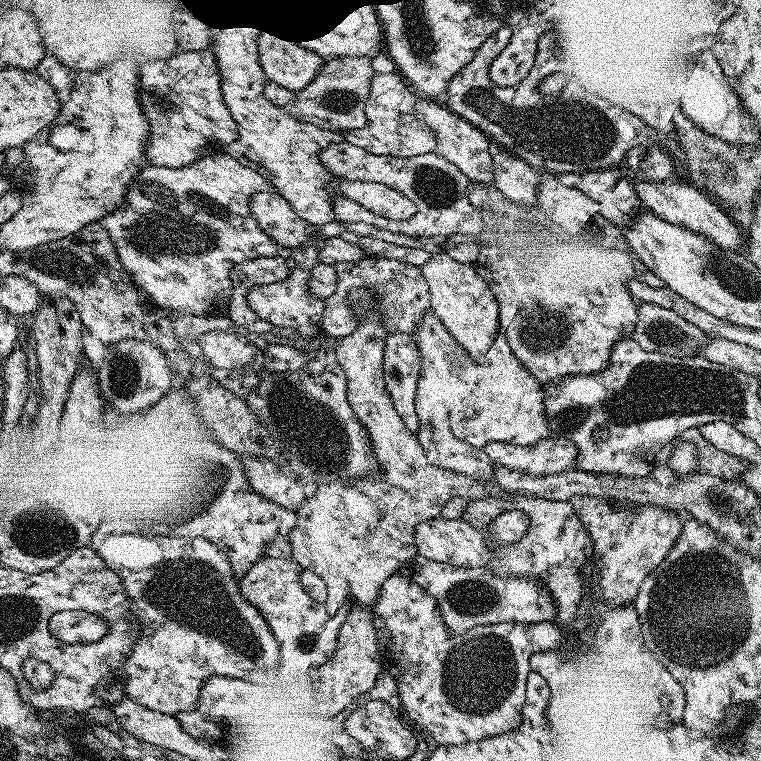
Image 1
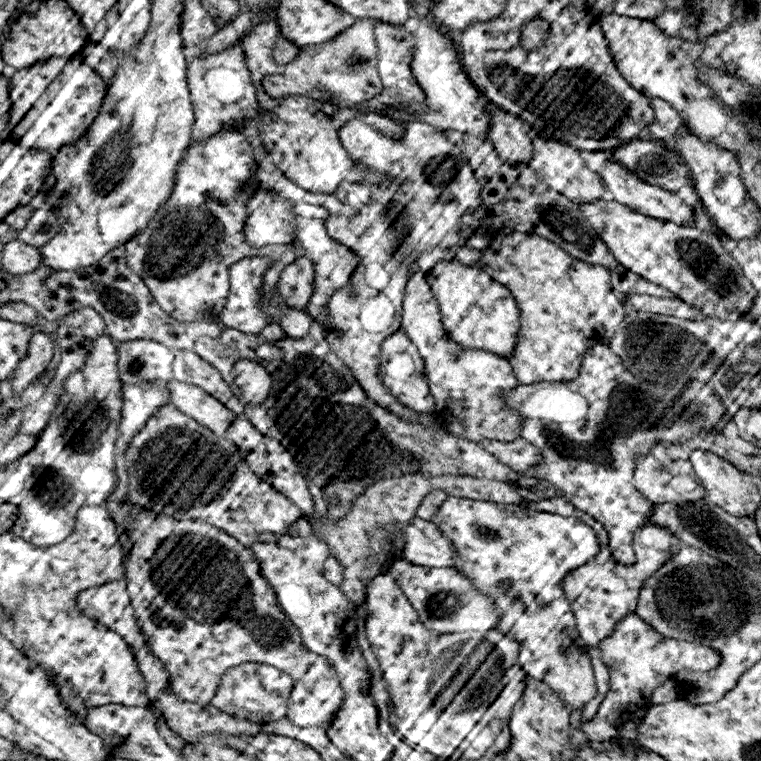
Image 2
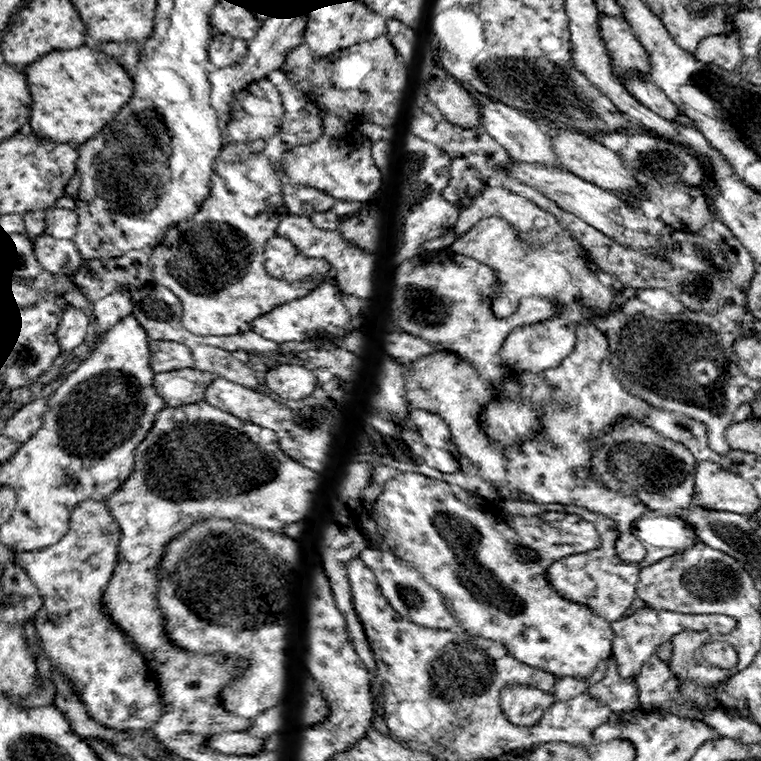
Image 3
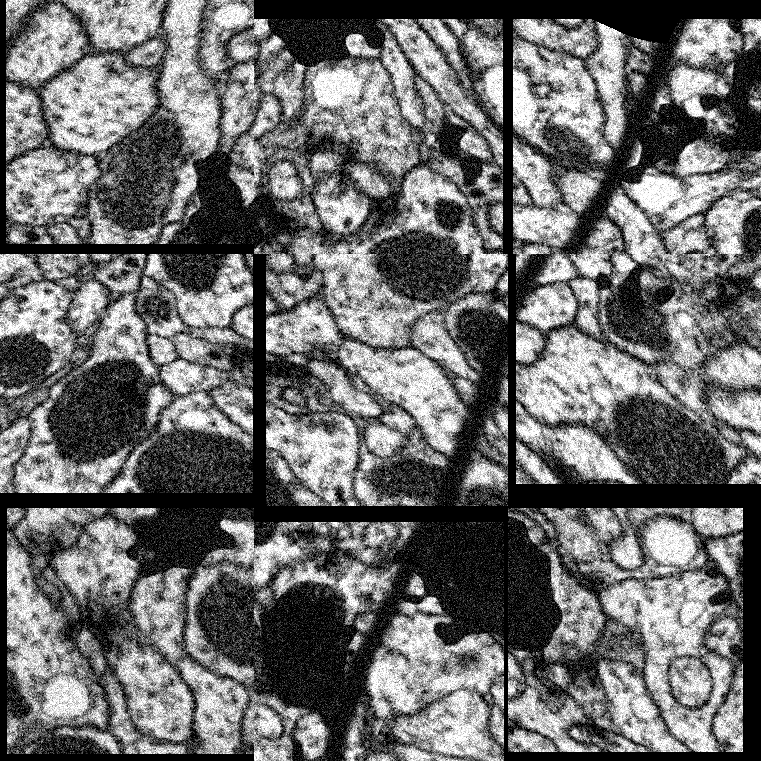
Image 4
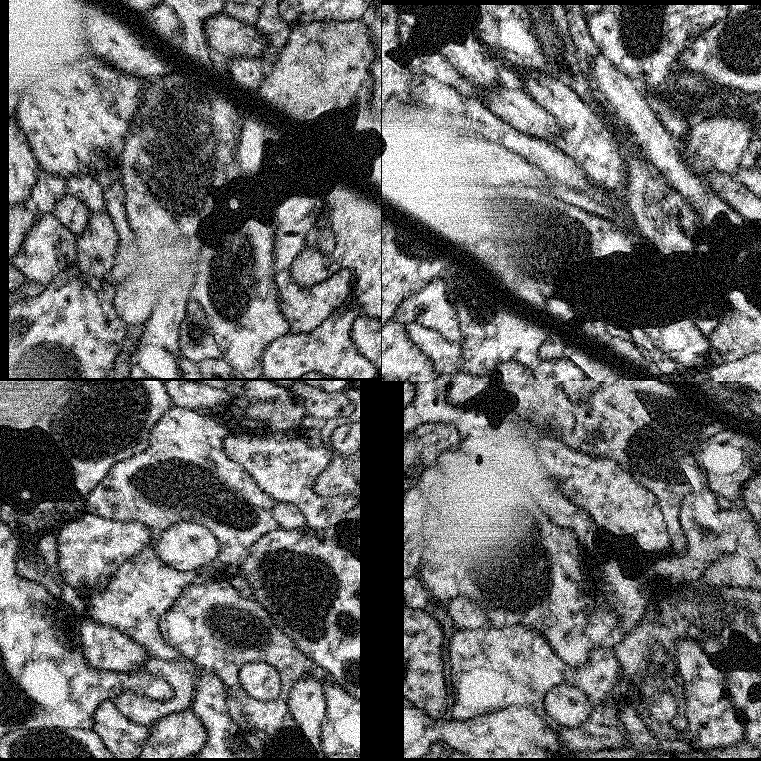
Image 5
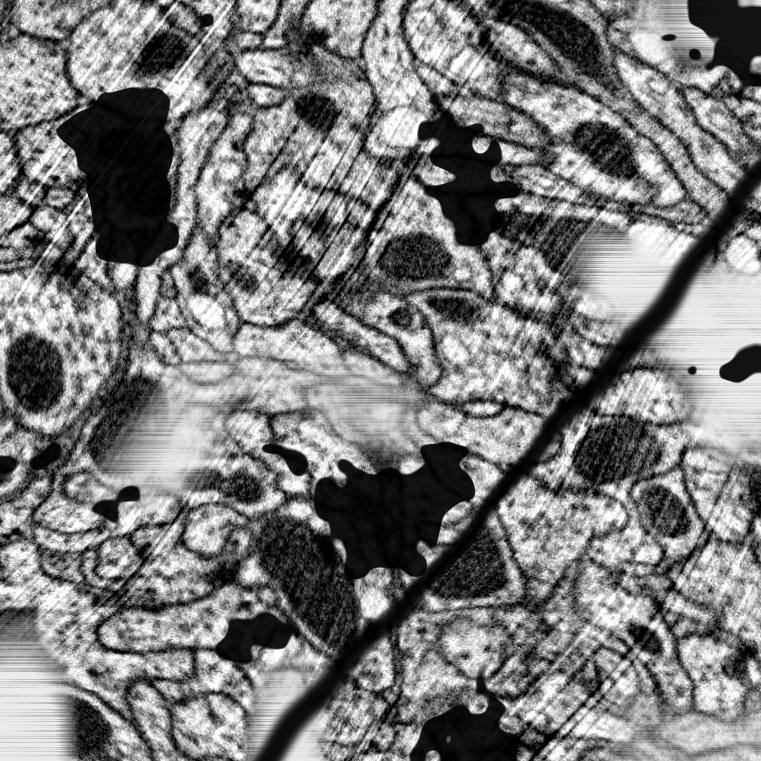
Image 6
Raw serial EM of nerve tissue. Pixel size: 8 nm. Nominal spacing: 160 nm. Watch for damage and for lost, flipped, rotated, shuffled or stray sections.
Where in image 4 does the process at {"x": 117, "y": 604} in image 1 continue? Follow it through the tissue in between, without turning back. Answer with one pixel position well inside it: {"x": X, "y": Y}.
{"x": 162, "y": 704}

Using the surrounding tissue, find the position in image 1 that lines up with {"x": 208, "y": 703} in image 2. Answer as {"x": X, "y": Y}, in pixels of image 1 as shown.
{"x": 203, "y": 718}

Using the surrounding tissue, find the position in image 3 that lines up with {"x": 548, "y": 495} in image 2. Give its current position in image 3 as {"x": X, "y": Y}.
{"x": 521, "y": 492}

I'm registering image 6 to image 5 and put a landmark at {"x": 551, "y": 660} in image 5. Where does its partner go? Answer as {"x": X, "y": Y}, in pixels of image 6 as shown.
{"x": 493, "y": 637}

